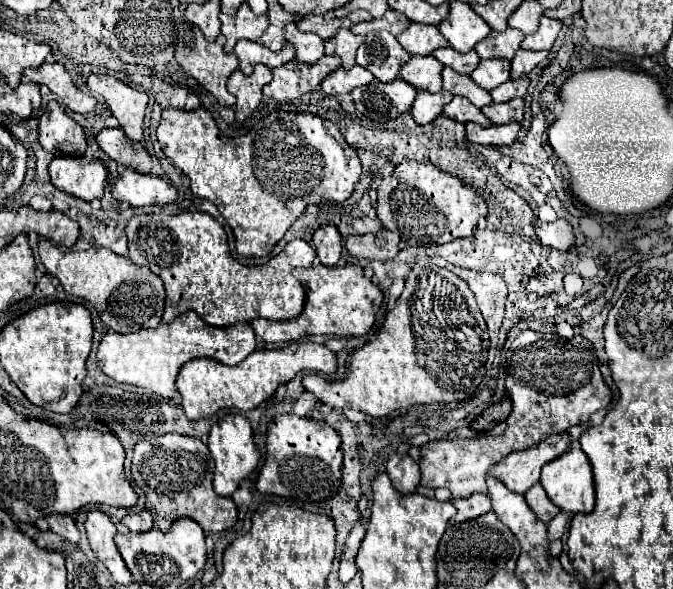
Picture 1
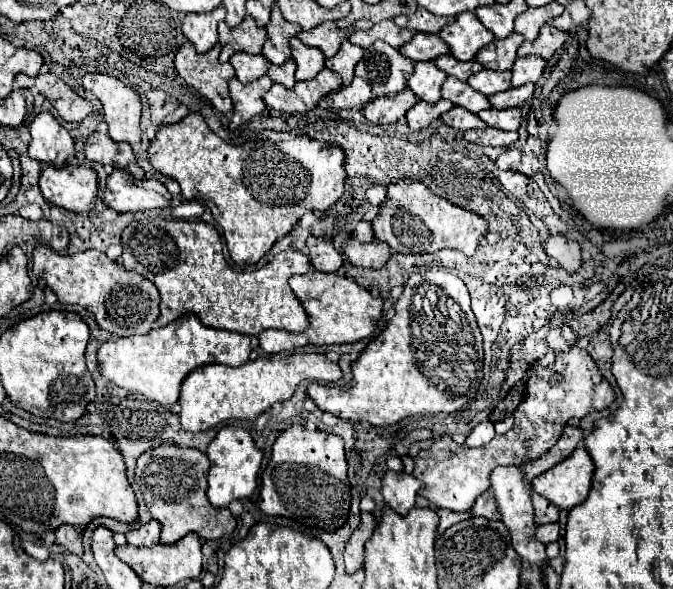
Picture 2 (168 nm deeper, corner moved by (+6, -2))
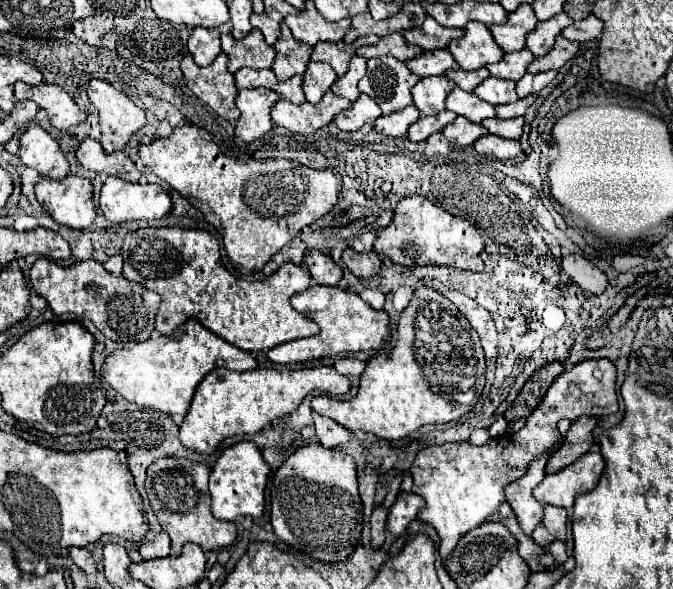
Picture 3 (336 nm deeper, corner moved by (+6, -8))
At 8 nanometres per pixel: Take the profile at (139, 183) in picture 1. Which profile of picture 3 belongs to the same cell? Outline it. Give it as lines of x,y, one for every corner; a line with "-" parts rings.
108,176
100,190
100,210
112,224
164,218
170,208
172,200
158,184
130,184

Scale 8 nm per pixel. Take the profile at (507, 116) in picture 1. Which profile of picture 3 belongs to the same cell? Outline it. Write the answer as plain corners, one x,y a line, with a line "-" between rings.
486,118
482,120
482,124
486,126
486,130
490,134
496,134
500,138
512,138
518,140
522,136
522,126
524,126
524,118
510,118
510,120
498,120
498,118

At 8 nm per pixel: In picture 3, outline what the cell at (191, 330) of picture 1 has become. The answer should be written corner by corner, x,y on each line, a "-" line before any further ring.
190,318
180,324
170,336
150,338
146,342
138,342
134,346
112,352
102,366
102,378
128,402
134,402
142,408
162,410
170,416
184,416
188,412
196,386
214,368
242,372
256,368
256,360
250,352
224,342
214,332
206,330
196,318

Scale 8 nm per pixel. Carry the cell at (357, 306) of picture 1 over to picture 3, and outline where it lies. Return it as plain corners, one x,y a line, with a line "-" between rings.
310,286
304,292
298,292
290,298
292,306
304,314
306,318
314,320
320,326
320,334
312,338
292,340
290,344
280,344
278,348
268,350
268,358
278,364
290,362
308,362
314,358
334,356
342,352
360,352
360,350
378,350
390,338
388,328
388,314
384,310
374,310
366,304
358,294
344,290
340,286

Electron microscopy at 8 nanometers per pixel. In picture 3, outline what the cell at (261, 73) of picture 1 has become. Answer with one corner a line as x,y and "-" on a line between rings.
252,88
240,90
236,96
236,108
240,110
240,118
236,124
236,140
239,146
245,146
264,136
272,130
270,108
278,100
278,94
268,88

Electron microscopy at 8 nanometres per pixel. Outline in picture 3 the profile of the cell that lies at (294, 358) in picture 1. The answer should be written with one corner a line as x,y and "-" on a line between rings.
332,366
302,368
302,370
268,370
254,368
248,372
212,370
196,388
188,414
180,426
180,442
186,448
210,454
218,444
236,434
256,434
274,418
282,418
298,408
306,394
319,392
328,396
346,394
350,382

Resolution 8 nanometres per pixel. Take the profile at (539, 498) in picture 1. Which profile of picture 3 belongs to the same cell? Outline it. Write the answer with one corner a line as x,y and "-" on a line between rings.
544,506
544,518
542,524
544,528
556,536
558,540
566,540
566,510
564,508
556,508
556,506

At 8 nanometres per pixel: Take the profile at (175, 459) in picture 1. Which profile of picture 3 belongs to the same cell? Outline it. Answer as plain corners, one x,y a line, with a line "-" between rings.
162,458
150,464
146,472
146,492
154,514
162,530
170,536
172,546
170,554
178,556
186,542
194,542
204,550
216,550
230,546
236,540
236,524
216,520
210,512
210,494
208,494
208,476
210,468
206,464
196,464
186,458

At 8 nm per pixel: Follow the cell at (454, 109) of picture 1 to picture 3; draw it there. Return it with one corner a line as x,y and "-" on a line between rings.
458,116
454,122
450,122
442,134
448,138
452,146
472,146
478,138
486,136
488,130
482,124
474,124
462,116

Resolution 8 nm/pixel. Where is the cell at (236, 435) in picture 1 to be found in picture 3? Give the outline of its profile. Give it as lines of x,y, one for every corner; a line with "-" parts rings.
242,440
220,452
210,474
212,514
218,520
234,520
236,516
262,516
264,488
268,482
270,466
264,462
258,446
250,440

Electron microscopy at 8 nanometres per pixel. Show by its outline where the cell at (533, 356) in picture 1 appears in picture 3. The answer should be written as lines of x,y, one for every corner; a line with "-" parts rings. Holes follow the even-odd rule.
582,360
554,380
538,408
526,418
526,426
512,436
490,438
484,446
472,446
468,442
426,446
416,454
410,466
414,478
412,490
426,500
418,518
438,530
442,560
446,560
462,534
480,526
486,516
498,512
506,484
520,478
532,460
544,456
562,441
556,426
562,418
576,420
580,416
608,416
618,410
614,384
616,368
610,360
-
594,368
602,372
600,378
594,376

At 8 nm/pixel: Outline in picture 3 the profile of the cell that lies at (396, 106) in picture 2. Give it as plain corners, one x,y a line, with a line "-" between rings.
410,104
410,106
406,106
402,112
392,112
390,116
380,116
378,120
376,120
376,124
374,124
374,128
376,128
376,132
380,132
380,134
384,134
384,136
404,136
406,134
406,130
408,130
408,126
412,124
412,122
416,122
420,118
420,112
418,112
418,108
414,106
414,104

